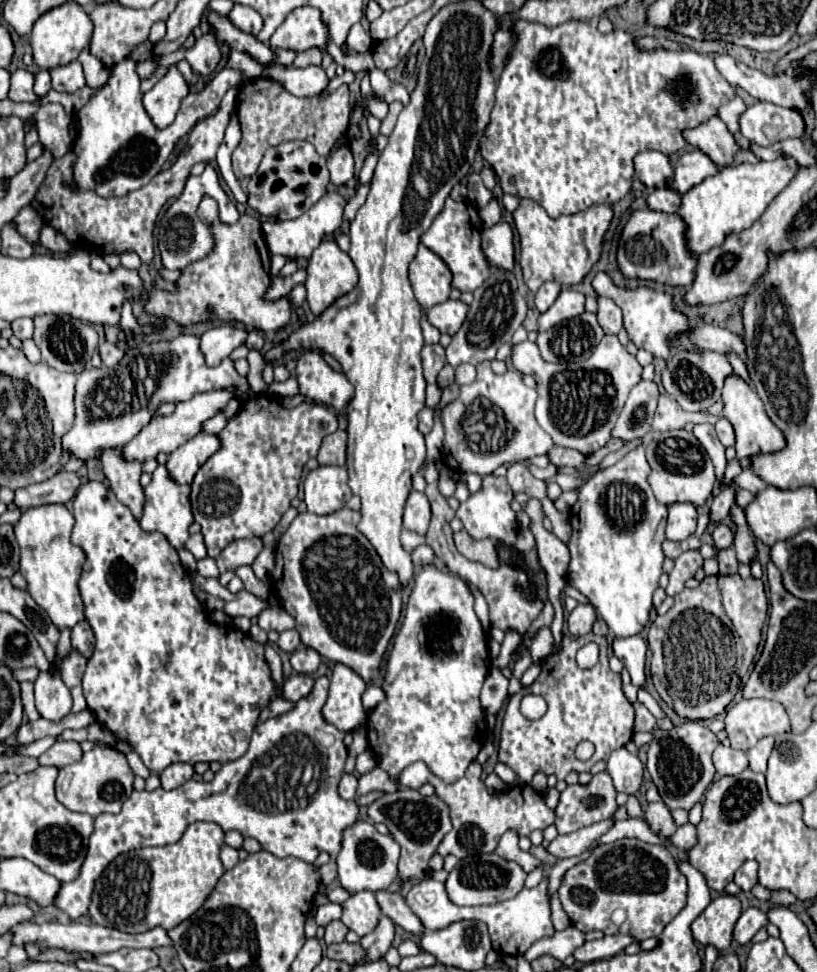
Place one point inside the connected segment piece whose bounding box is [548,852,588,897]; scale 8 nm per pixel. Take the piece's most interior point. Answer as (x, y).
(556, 872)

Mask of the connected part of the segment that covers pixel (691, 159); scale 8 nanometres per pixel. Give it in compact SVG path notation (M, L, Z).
M700 150L684 152L678 162L674 164L674 176L670 180L670 188L676 190L678 194L688 192L692 186L700 184L704 178L714 176L718 172L716 164L704 156Z

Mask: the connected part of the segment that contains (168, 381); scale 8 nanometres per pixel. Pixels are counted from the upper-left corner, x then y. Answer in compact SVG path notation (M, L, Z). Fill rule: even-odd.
M182 334L170 342L160 340L130 348L118 362L118 368L88 368L76 382L76 420L74 426L62 436L62 448L80 460L100 456L104 450L122 448L140 432L148 420L156 414L162 402L190 400L196 392L212 392L234 388L238 394L248 390L248 382L234 368L234 362L226 358L220 366L208 368L204 356L200 356L198 338Z

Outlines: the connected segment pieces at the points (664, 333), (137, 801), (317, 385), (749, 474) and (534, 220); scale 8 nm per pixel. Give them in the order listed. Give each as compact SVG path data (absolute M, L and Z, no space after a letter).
M596 272L594 280L592 280L592 288L596 290L596 294L608 296L616 302L616 306L620 306L622 316L624 316L624 328L630 336L630 340L638 346L644 348L648 352L652 352L658 358L668 358L670 348L666 344L666 338L670 334L676 332L684 332L690 328L690 320L682 314L678 314L670 302L670 296L666 292L658 292L652 288L636 288L636 290L626 290L626 288L618 288L612 284L610 276L604 272Z
M326 676L316 678L312 692L294 704L292 710L286 714L274 716L266 722L260 722L254 728L252 742L248 746L248 752L232 762L226 762L220 772L216 772L212 782L196 782L188 780L182 786L174 790L164 790L156 788L152 792L142 790L142 792L132 792L130 798L122 804L120 814L100 814L94 818L94 834L90 836L88 844L88 856L82 864L80 876L74 882L62 884L58 898L56 898L56 908L64 914L68 914L72 920L82 918L88 912L90 896L94 882L98 880L100 872L122 852L128 852L132 848L144 848L144 846L164 846L178 842L184 834L184 830L194 824L194 820L204 820L204 822L216 822L222 826L224 832L228 830L238 830L244 838L256 838L262 844L262 850L272 852L274 856L286 858L286 856L296 856L304 862L316 862L318 854L326 850L330 854L330 862L320 866L320 878L326 886L334 884L336 880L336 856L340 852L340 832L348 828L348 824L354 824L358 820L358 804L356 802L346 802L338 796L338 782L344 774L344 762L346 762L346 746L344 746L344 732L338 728L332 728L322 718L322 706L328 696L328 686L330 680Z
M306 350L296 360L296 378L300 394L318 404L332 404L342 410L352 398L352 384L340 372L334 372L316 350Z
M742 470L742 474L738 474L738 476L732 480L732 484L734 484L736 488L748 490L748 492L752 492L752 494L760 492L760 488L766 488L764 480L760 480L752 470Z
M520 200L518 210L514 212L514 224L520 232L520 266L524 272L524 282L530 292L536 292L544 282L556 280L558 284L580 284L582 278L592 270L600 258L602 236L608 230L612 220L612 206L598 204L584 212L572 216L560 216L558 220L550 218L540 204L534 200Z

